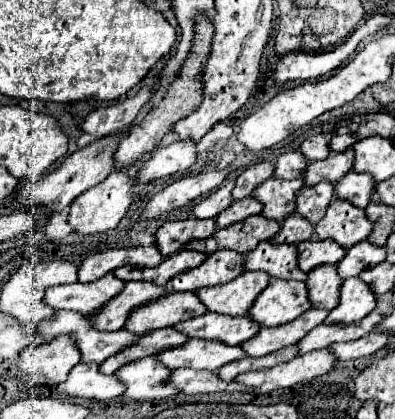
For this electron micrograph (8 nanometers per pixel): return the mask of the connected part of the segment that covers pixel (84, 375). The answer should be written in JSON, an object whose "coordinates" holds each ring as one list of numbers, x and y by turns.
{"coordinates":[[98,364,90,366,74,366,68,380,56,386,58,392,78,398,92,398,92,400,112,400,124,394,126,386,122,386,120,378,106,376,100,372]]}

